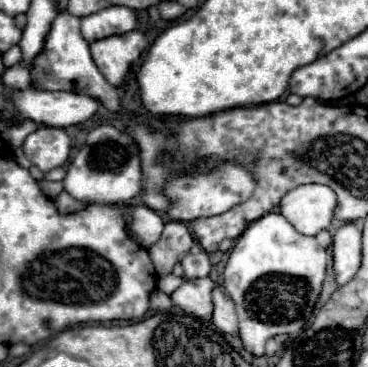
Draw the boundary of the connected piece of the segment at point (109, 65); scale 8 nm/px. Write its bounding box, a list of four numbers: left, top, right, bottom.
[91,31,147,87]

